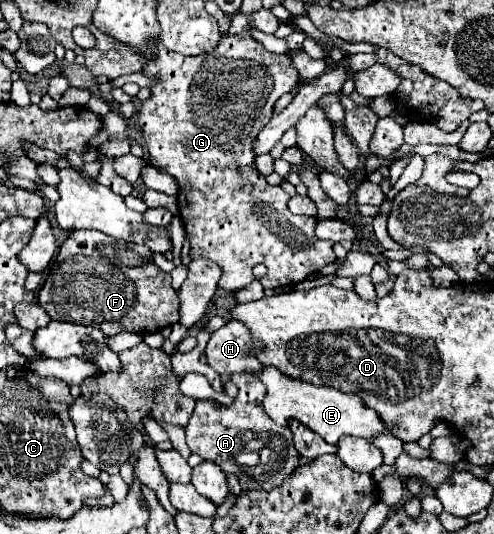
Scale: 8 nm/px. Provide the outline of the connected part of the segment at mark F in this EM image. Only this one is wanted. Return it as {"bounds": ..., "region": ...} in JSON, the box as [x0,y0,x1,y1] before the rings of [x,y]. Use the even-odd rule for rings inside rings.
{"bounds":[37,229,179,335],"region":[[[85,229],[71,233],[63,241],[37,293],[37,303],[55,321],[93,325],[105,335],[119,331],[155,333],[179,319],[179,297],[171,287],[171,275],[155,265],[149,247],[113,241],[105,233]]]}

